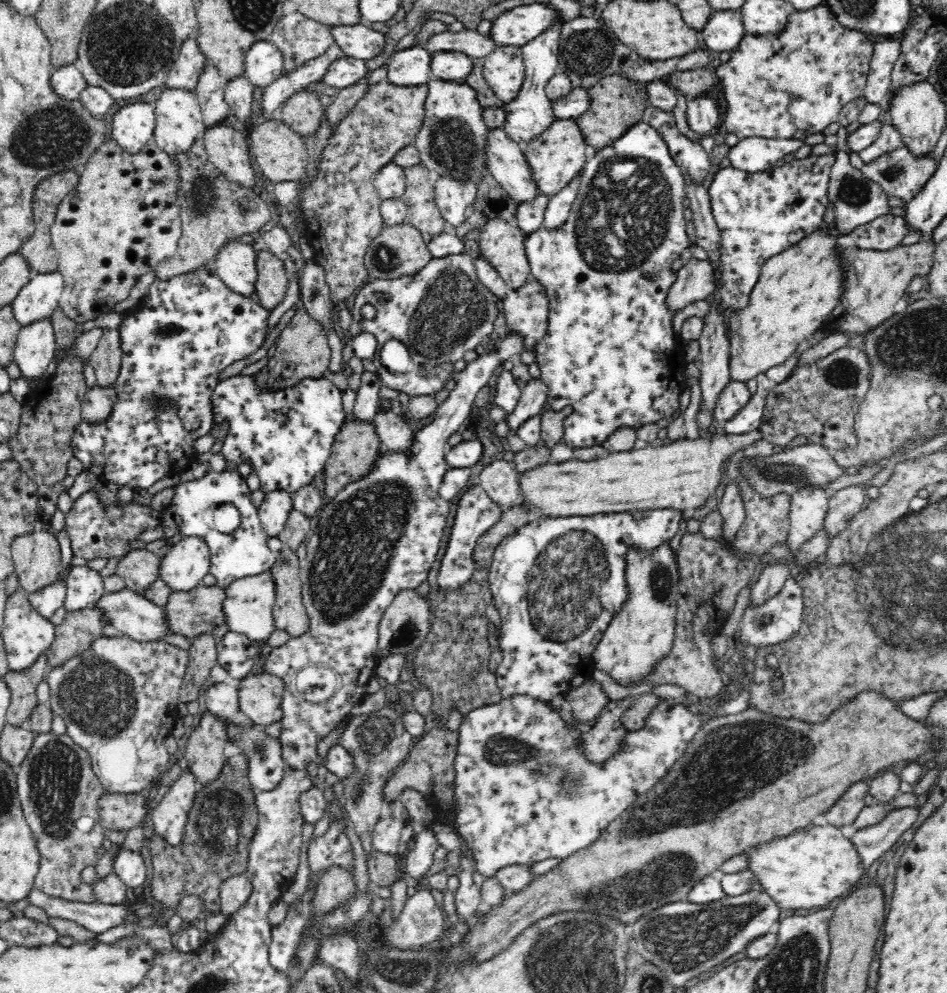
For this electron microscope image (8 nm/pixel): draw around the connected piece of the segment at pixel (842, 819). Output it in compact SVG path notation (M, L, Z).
M865 781L851 784L846 792L825 812L828 824L836 828L844 828L856 822L858 814L864 808L864 794L869 791Z

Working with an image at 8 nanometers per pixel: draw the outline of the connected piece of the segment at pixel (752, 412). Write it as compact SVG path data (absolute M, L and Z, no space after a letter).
M765 374L756 376L757 391L748 401L748 404L733 416L730 420L723 422L723 430L728 434L748 434L757 430L763 421L767 396L773 388L773 381Z

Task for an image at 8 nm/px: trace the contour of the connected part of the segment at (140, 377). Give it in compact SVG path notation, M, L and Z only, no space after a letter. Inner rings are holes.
M207 266L195 268L193 271L185 272L184 274L175 274L173 277L167 279L156 278L153 283L148 286L148 291L145 296L133 309L129 310L123 316L117 327L120 348L122 348L121 367L117 379L114 382L114 386L117 389L117 401L104 420L97 423L90 423L84 421L84 419L80 419L80 422L78 422L77 427L74 429L74 434L71 438L72 456L76 458L76 460L80 460L83 471L94 474L97 482L101 482L102 484L105 482L108 482L108 484L116 484L118 489L130 488L133 492L137 489L148 490L148 488L152 488L158 480L162 480L162 478L166 478L166 476L170 474L182 474L186 468L196 460L194 451L192 450L194 442L196 442L200 436L210 434L210 430L213 428L209 396L215 384L219 381L222 370L224 370L226 366L230 366L233 362L247 359L251 354L258 352L258 350L264 346L266 336L268 336L270 332L270 324L268 323L269 315L270 310L265 309L260 303L256 303L250 296L238 294L230 290L230 288L222 282L222 279L214 274L210 268L207 268ZM152 397L172 399L172 401L174 401L174 406L172 406L172 408L166 408L166 410L151 410L151 408L149 408L149 400Z

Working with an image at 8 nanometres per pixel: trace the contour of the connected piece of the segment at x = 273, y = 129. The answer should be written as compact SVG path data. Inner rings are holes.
M276 120L266 121L252 128L247 135L250 138L250 156L256 160L258 170L269 182L273 184L297 182L306 175L310 156L304 136L290 129L288 124Z

